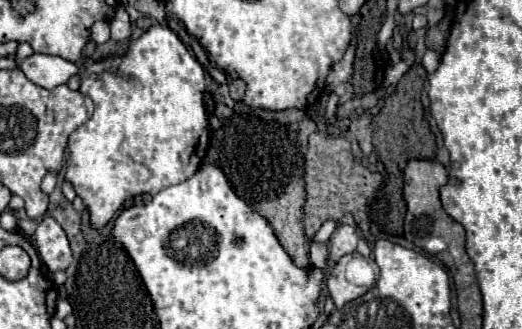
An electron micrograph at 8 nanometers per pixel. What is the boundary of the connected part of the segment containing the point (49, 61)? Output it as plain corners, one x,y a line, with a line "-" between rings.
33,53
21,63
21,71
39,87
53,89
57,85
63,85
69,81
69,77
77,75
77,65
71,61
65,61
57,55
41,55

